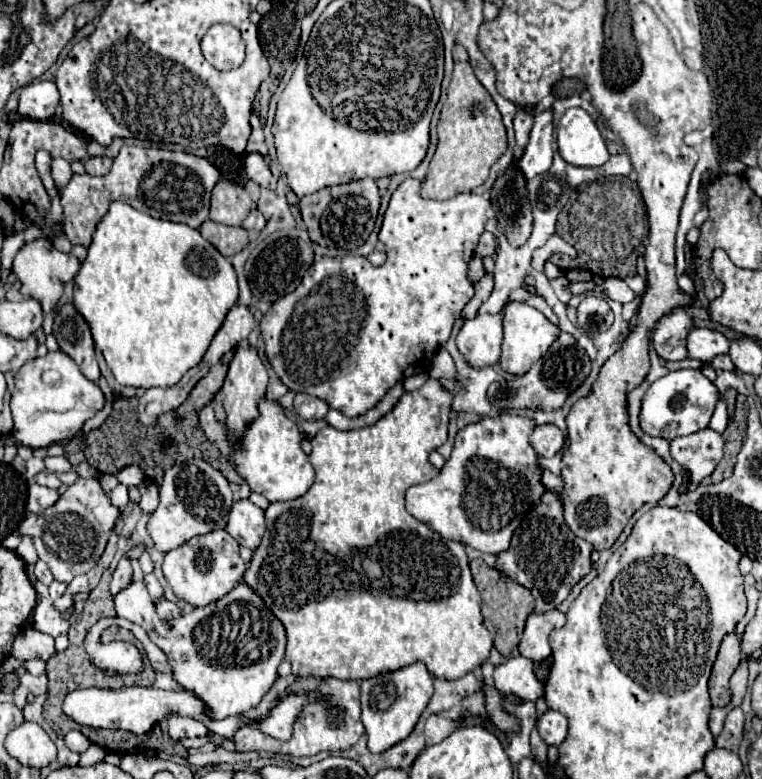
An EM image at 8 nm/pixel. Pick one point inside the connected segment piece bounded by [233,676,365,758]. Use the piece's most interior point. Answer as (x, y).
(332, 721)

